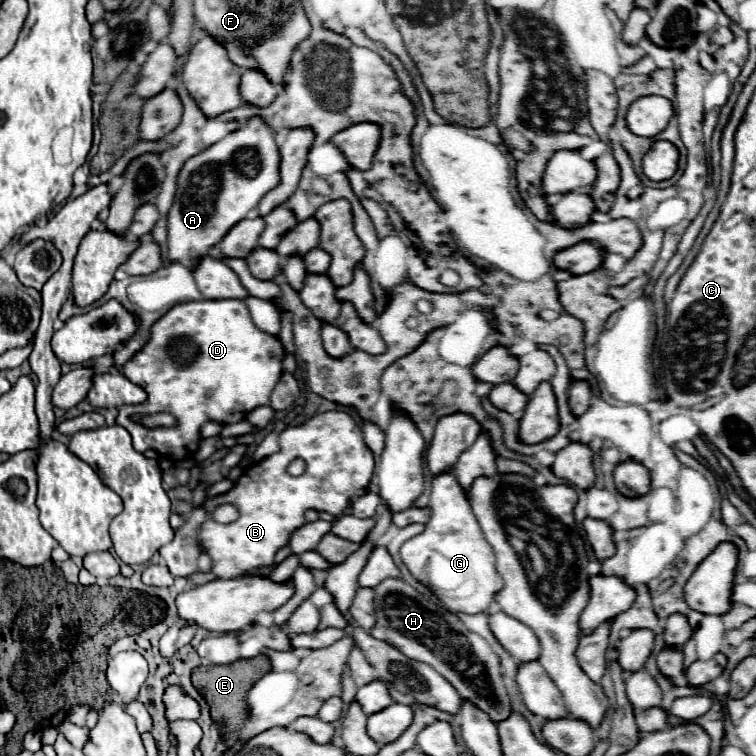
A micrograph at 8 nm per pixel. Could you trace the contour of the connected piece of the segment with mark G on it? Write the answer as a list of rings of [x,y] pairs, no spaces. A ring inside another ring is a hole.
[[[454,471],[432,477],[430,507],[432,517],[428,519],[424,533],[412,537],[402,545],[402,561],[418,581],[422,581],[436,593],[446,609],[456,613],[488,611],[494,593],[502,589],[502,579],[494,567],[492,547],[486,543],[480,531],[480,525],[470,509],[466,491],[456,481]]]

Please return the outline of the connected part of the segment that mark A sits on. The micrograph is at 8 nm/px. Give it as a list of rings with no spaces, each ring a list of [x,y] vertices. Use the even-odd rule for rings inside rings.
[[[250,117],[240,129],[232,131],[226,139],[210,145],[206,151],[190,157],[178,173],[178,189],[174,205],[168,213],[168,257],[170,261],[184,263],[194,269],[198,259],[208,253],[240,219],[248,217],[262,197],[280,181],[280,153],[276,153],[276,137],[270,125],[260,117]]]

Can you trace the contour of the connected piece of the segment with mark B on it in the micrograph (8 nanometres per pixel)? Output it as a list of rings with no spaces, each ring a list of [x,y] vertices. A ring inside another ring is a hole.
[[[326,411],[326,413],[314,415],[300,427],[284,429],[280,433],[280,451],[278,453],[248,467],[228,493],[216,495],[206,501],[206,521],[200,527],[198,541],[202,541],[202,547],[212,557],[212,573],[216,577],[228,579],[228,577],[240,577],[246,573],[254,573],[260,567],[274,565],[276,551],[288,543],[294,529],[298,529],[300,525],[306,523],[304,516],[306,509],[328,511],[334,517],[342,515],[346,505],[356,501],[356,497],[362,497],[364,493],[368,493],[372,475],[374,475],[374,453],[368,449],[368,445],[364,445],[362,427],[350,413]],[[294,457],[302,457],[306,461],[306,473],[300,477],[292,477],[286,473],[286,465]],[[224,503],[232,503],[238,509],[240,515],[234,523],[214,521],[214,517],[212,517],[214,509]]]

